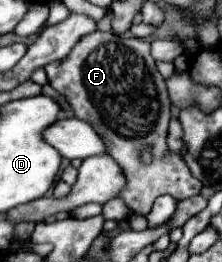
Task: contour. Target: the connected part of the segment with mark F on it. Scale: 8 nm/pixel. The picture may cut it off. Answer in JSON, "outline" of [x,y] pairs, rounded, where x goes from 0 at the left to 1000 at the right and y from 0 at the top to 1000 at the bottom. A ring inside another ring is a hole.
{"outline":[[[414,118],[378,134],[324,195],[270,225],[234,233],[198,256],[225,324],[297,370],[315,393],[333,439],[423,485],[423,500],[477,538],[486,592],[514,599],[514,615],[559,645],[568,660],[568,721],[550,721],[541,752],[568,767],[568,782],[631,821],[667,821],[685,798],[685,775],[721,744],[775,744],[793,760],[820,760],[820,729],[874,729],[874,744],[901,737],[910,698],[856,660],[838,622],[820,615],[820,592],[775,584],[748,561],[748,515],[757,515],[757,462],[766,462],[766,378],[748,347],[748,317],[730,309],[730,286],[703,263],[703,233],[676,210],[676,179],[550,179],[532,172],[523,141],[477,141],[468,118]],[[649,569],[676,569],[685,615],[640,622],[631,592]]]}

